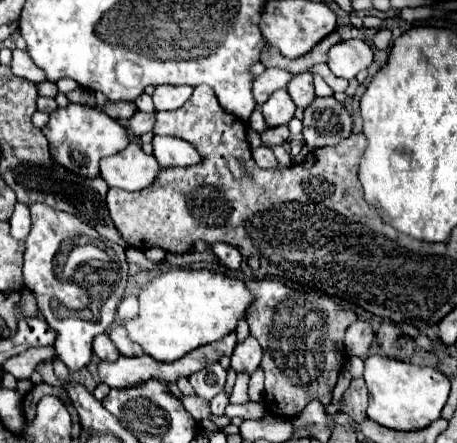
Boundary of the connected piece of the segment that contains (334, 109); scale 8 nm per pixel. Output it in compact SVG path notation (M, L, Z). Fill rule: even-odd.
M316 96L310 106L304 108L302 136L308 150L332 146L348 138L352 132L352 118L334 96ZM344 112L344 114L342 114Z

